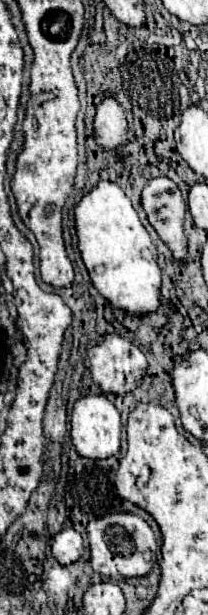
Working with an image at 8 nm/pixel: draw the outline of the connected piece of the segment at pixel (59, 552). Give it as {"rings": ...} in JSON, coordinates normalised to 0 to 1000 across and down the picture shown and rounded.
{"rings":[[[298,860],[288,867],[260,870],[260,883],[250,883],[250,899],[269,906],[279,915],[298,919],[337,919],[356,912],[375,912],[404,899],[404,876],[385,873],[385,867],[365,867],[356,860]]]}

